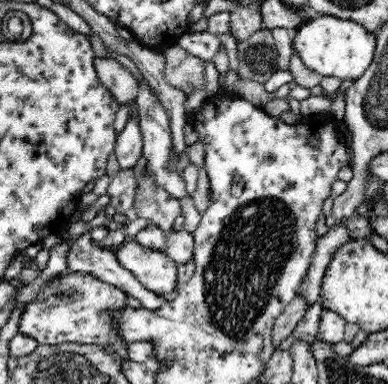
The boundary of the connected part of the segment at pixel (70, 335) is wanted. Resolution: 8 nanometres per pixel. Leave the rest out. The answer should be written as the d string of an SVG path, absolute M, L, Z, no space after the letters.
M69 271L44 283L37 297L26 304L19 319L19 332L41 345L69 342L111 347L122 361L129 361L128 343L113 320L113 313L127 307L127 296L125 290L101 281L91 273Z

